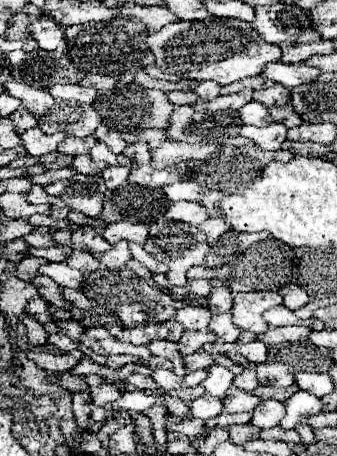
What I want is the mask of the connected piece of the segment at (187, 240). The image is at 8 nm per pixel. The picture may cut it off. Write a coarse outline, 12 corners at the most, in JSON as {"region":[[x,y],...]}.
{"region":[[158,221],[146,253],[168,265],[168,281],[184,286],[202,265],[206,235],[188,223]]}

